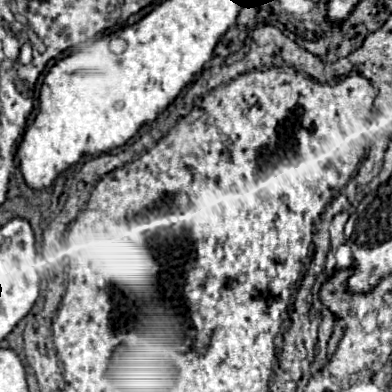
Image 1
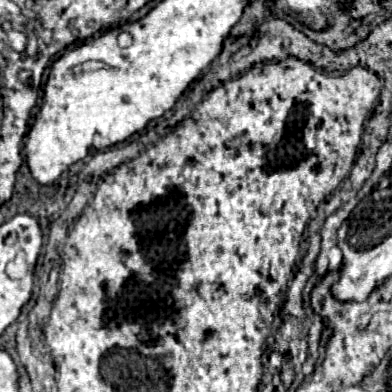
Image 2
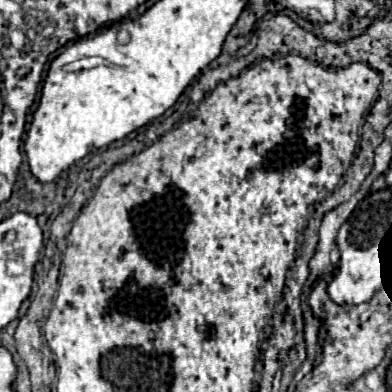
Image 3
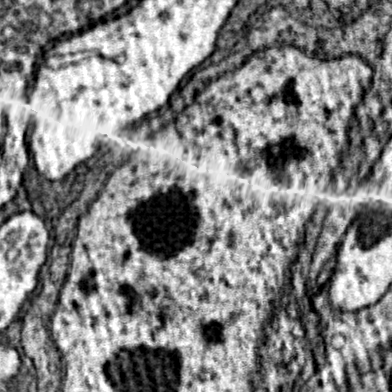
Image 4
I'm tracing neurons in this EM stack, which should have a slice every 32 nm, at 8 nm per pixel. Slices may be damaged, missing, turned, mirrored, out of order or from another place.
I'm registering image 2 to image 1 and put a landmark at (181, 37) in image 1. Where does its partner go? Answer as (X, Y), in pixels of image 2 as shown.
(188, 33)

